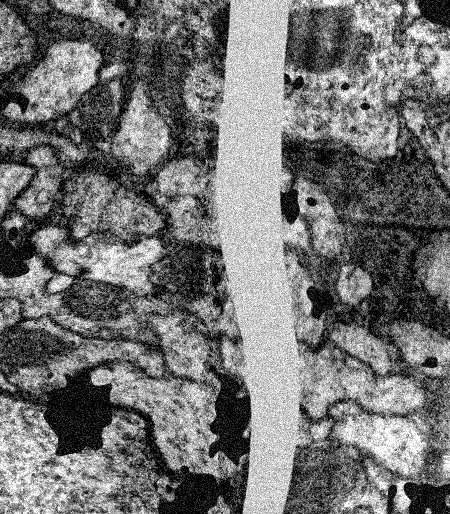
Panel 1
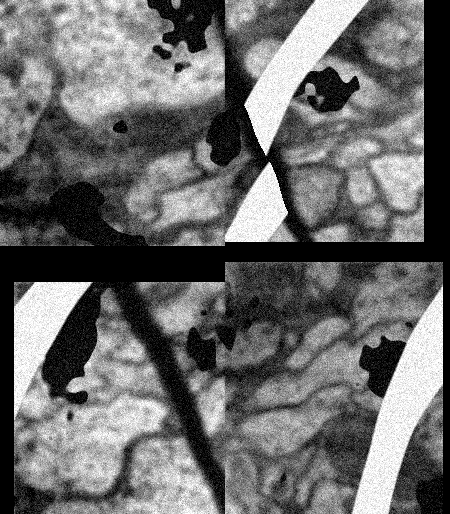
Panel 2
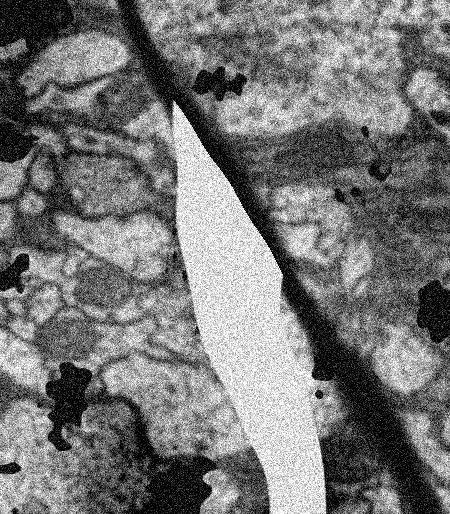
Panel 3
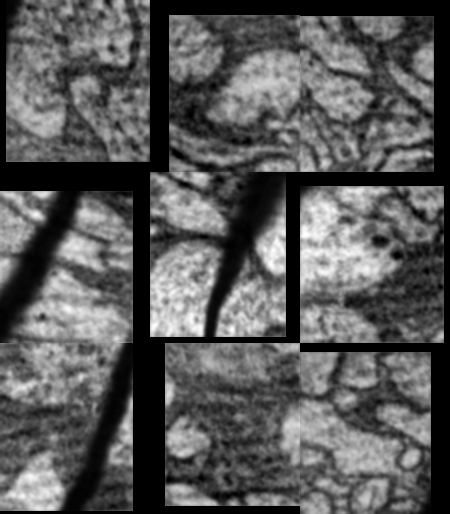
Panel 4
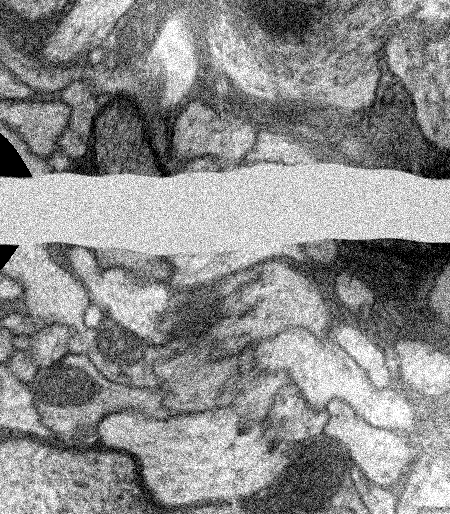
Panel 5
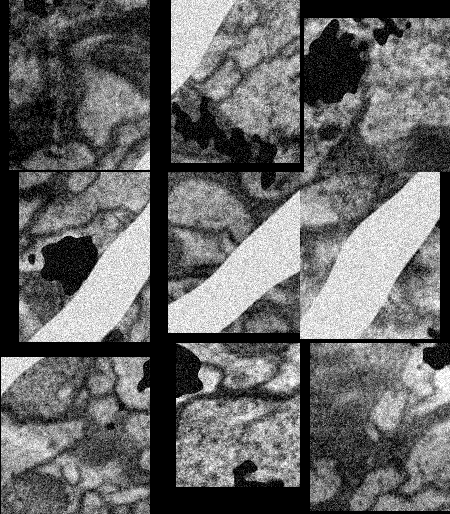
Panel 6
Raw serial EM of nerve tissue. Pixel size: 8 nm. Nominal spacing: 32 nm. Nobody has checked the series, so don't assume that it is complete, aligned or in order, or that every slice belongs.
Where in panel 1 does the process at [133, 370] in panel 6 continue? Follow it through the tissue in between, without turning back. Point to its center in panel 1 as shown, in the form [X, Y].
[0, 186]

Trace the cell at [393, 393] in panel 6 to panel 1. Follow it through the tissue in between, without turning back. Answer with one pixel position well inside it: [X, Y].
[353, 284]

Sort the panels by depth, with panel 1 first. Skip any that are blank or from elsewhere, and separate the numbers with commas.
1, 5, 4, 2, 3, 6

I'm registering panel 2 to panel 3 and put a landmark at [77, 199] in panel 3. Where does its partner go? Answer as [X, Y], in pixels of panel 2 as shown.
[322, 210]

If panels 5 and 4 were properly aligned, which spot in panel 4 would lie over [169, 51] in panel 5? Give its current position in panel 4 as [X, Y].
[27, 496]

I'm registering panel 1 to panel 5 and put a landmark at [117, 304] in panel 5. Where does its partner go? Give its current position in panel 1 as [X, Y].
[97, 262]

